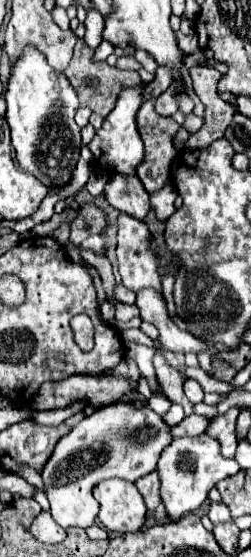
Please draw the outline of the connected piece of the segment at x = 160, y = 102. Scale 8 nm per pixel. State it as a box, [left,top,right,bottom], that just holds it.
[154,86,178,116]

